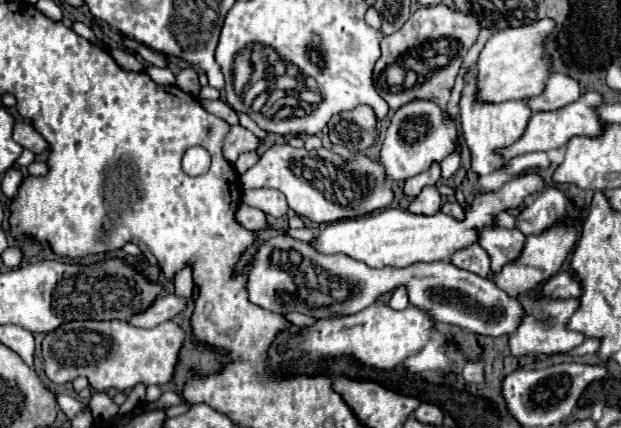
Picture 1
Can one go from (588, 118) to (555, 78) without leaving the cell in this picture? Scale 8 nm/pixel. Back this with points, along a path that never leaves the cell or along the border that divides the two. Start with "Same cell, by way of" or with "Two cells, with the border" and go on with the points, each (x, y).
Two cells, with the border (533, 114), (561, 109), (577, 101), (580, 98), (581, 92)

